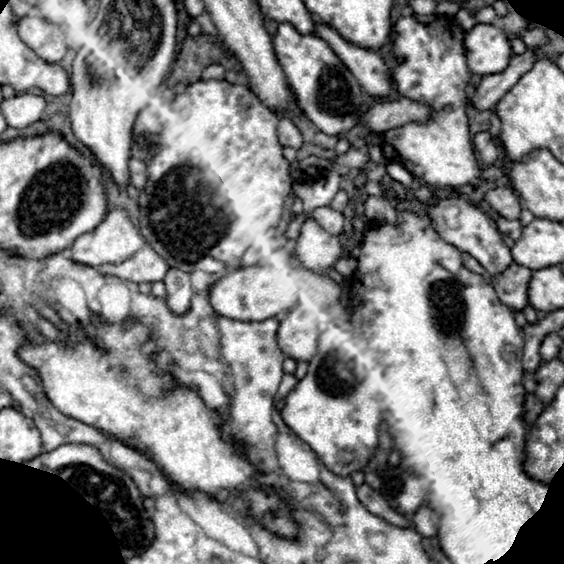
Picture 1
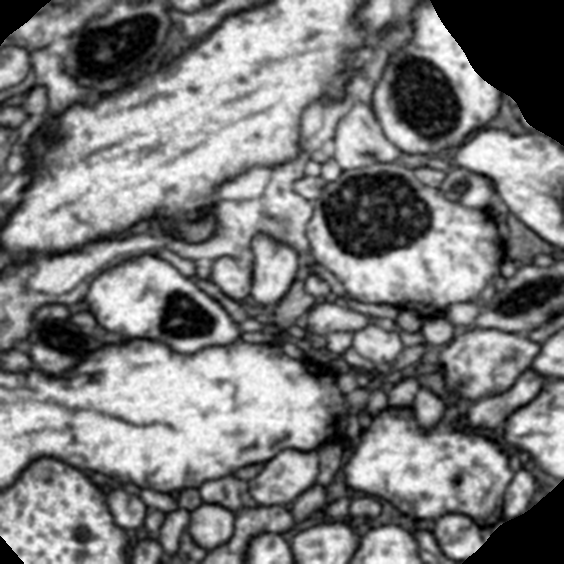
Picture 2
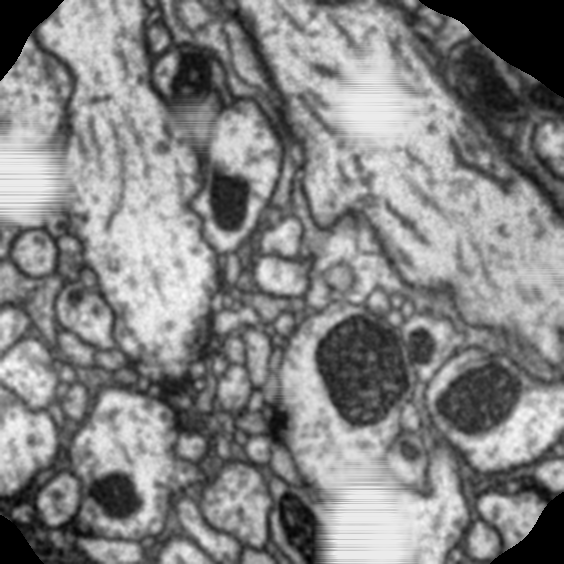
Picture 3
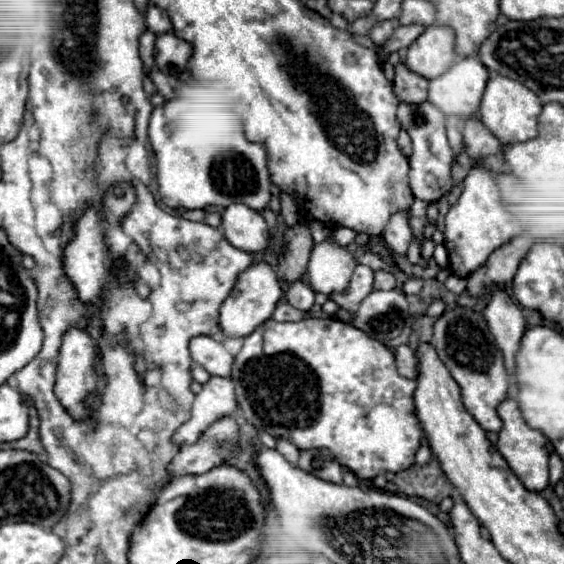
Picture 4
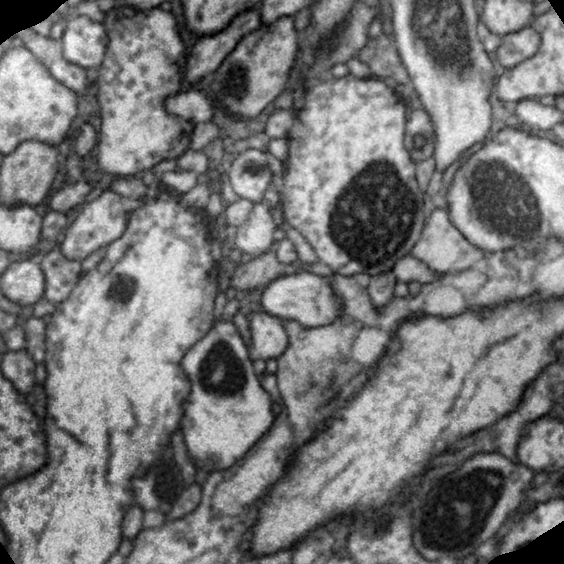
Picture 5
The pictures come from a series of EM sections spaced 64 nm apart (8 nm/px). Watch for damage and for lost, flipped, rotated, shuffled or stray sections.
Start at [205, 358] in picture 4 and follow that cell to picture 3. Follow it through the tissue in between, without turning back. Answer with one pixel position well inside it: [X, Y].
[378, 304]

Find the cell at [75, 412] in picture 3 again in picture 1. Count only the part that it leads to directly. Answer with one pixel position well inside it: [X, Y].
[484, 145]

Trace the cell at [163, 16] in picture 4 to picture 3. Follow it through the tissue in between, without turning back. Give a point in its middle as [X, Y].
[159, 41]

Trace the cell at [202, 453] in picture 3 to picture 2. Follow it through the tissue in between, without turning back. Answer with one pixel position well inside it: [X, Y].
[429, 406]

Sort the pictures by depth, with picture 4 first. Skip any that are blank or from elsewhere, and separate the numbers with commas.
4, 1, 5, 2, 3

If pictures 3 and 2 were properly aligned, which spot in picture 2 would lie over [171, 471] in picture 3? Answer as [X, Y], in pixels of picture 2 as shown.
[449, 421]

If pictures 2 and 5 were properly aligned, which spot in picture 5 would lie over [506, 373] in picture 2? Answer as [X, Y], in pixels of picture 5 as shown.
[257, 41]

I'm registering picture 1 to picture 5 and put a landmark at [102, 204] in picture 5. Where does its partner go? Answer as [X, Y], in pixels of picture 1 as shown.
[465, 210]

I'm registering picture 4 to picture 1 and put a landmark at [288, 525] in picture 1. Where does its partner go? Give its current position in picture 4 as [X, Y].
[82, 135]

